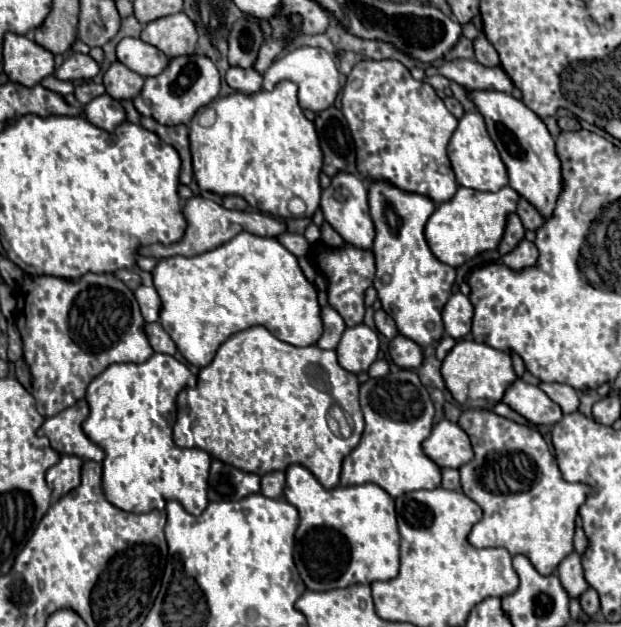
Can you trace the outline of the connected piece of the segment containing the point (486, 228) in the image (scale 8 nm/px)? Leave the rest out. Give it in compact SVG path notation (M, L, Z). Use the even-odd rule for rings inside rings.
M459 187L457 193L447 201L435 207L435 213L425 225L425 239L433 255L451 265L459 267L467 259L475 257L481 251L495 249L503 237L507 215L517 209L519 195L511 187L503 187L495 193L481 193L475 189Z

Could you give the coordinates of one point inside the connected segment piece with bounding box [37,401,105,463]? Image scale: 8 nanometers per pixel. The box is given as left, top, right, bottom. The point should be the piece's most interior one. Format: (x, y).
(64, 432)

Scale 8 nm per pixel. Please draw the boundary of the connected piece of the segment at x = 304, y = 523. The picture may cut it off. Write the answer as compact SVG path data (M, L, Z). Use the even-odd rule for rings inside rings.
M289 465L287 483L283 489L285 499L297 507L299 511L299 527L295 531L295 565L297 571L311 591L329 591L341 589L355 583L373 583L387 581L399 573L399 529L395 519L395 501L385 489L375 483L351 485L351 487L335 487L325 489L309 469L303 465Z

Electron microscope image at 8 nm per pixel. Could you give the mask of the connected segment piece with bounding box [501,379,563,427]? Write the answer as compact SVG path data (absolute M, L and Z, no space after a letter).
M515 379L501 401L535 425L553 427L563 417L557 403L553 403L539 387L529 385L523 379Z

